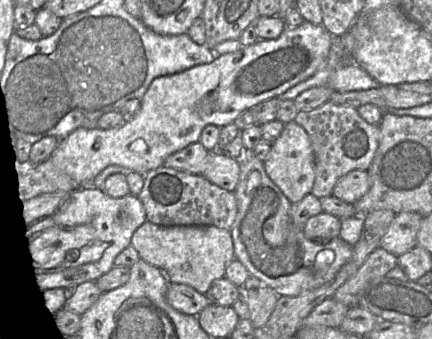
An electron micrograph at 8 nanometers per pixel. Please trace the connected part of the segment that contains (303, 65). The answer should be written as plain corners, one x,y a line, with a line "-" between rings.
304,20
297,27
286,26
276,39
259,39
209,64
155,78
132,121
107,130
77,128
60,140
49,160
80,187
89,186
110,165
146,174
163,166
171,154
198,142
207,125
229,125
246,110
312,76
325,63
331,42
332,35
322,25

